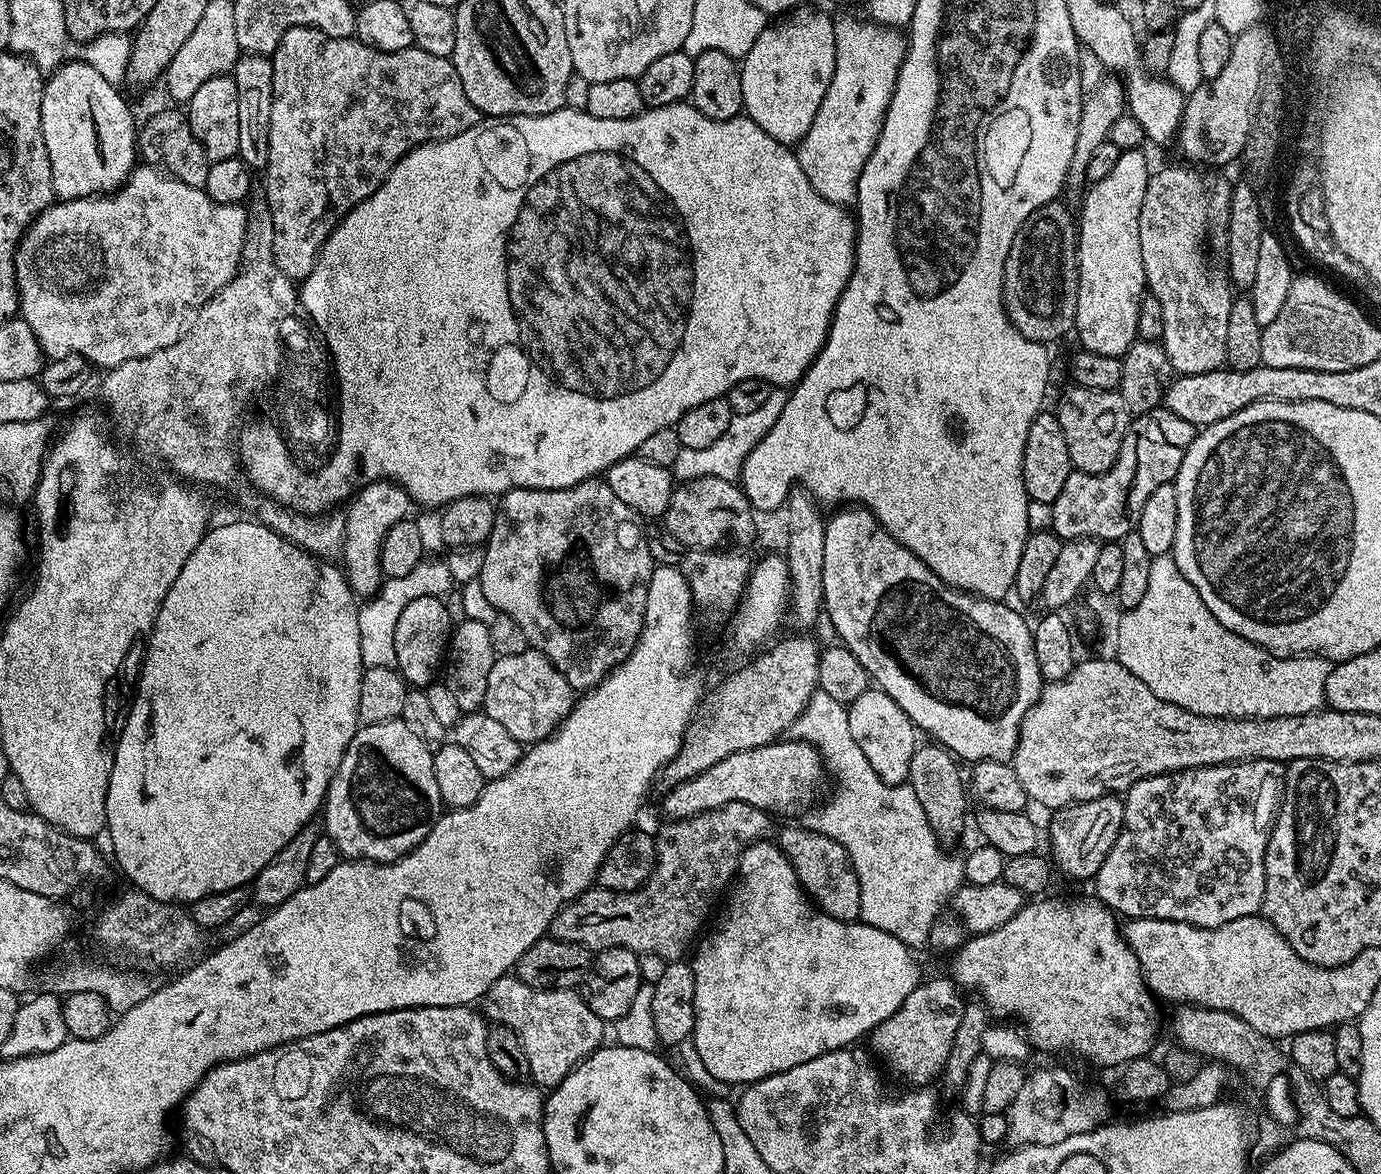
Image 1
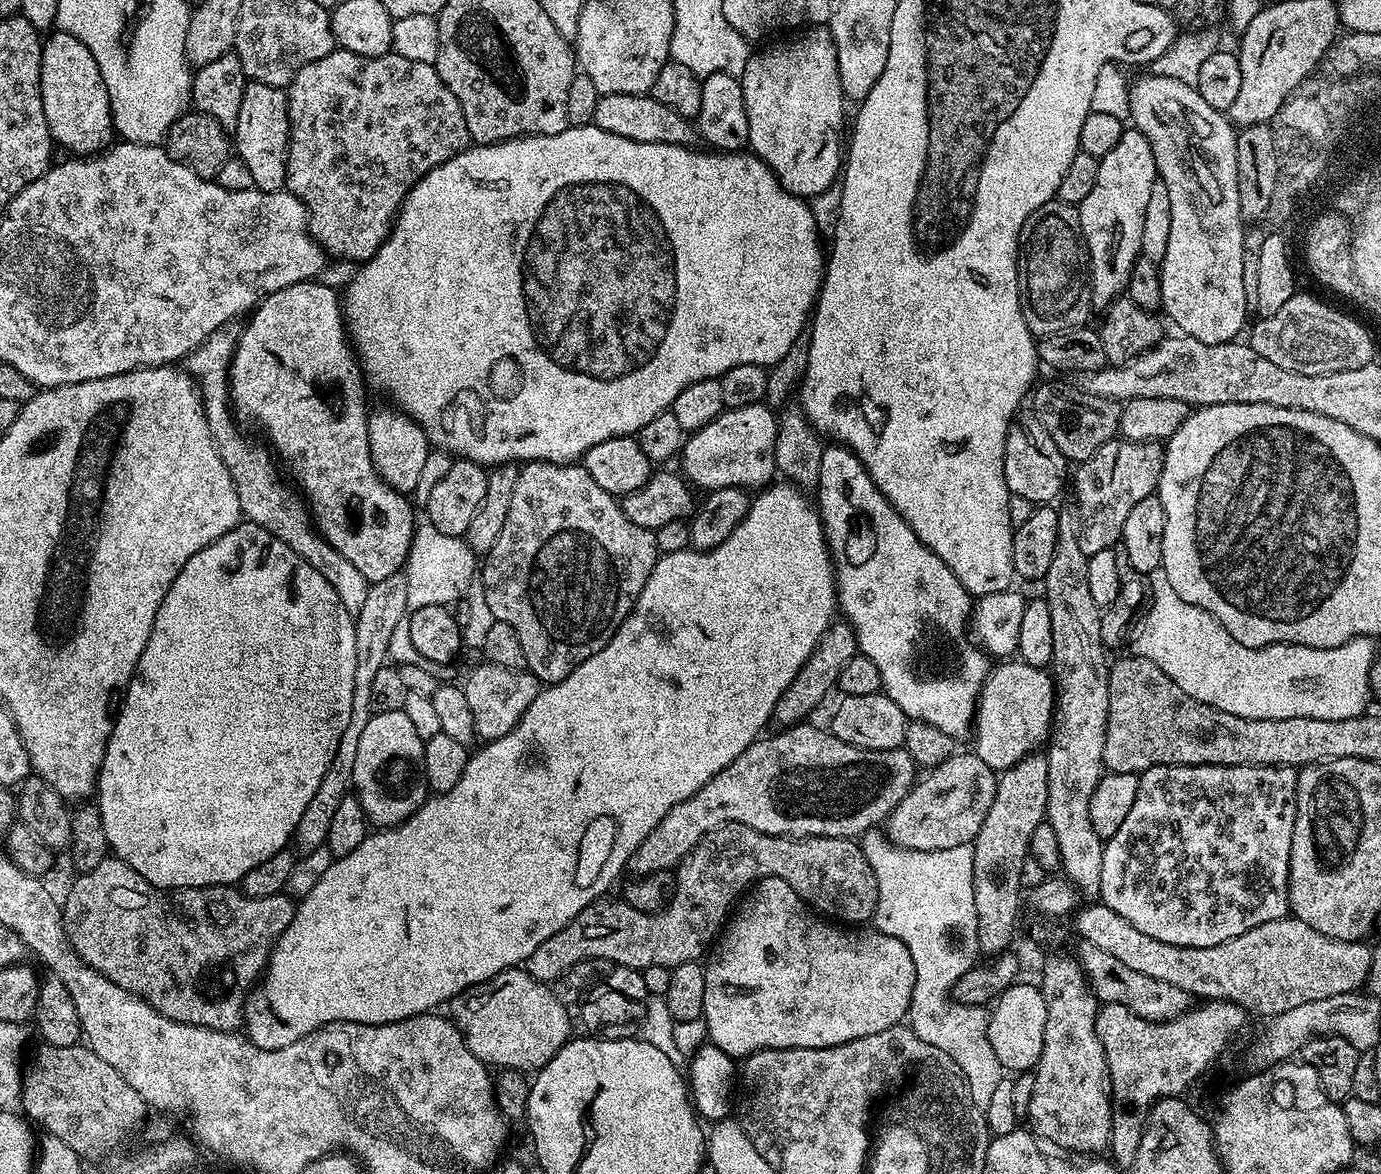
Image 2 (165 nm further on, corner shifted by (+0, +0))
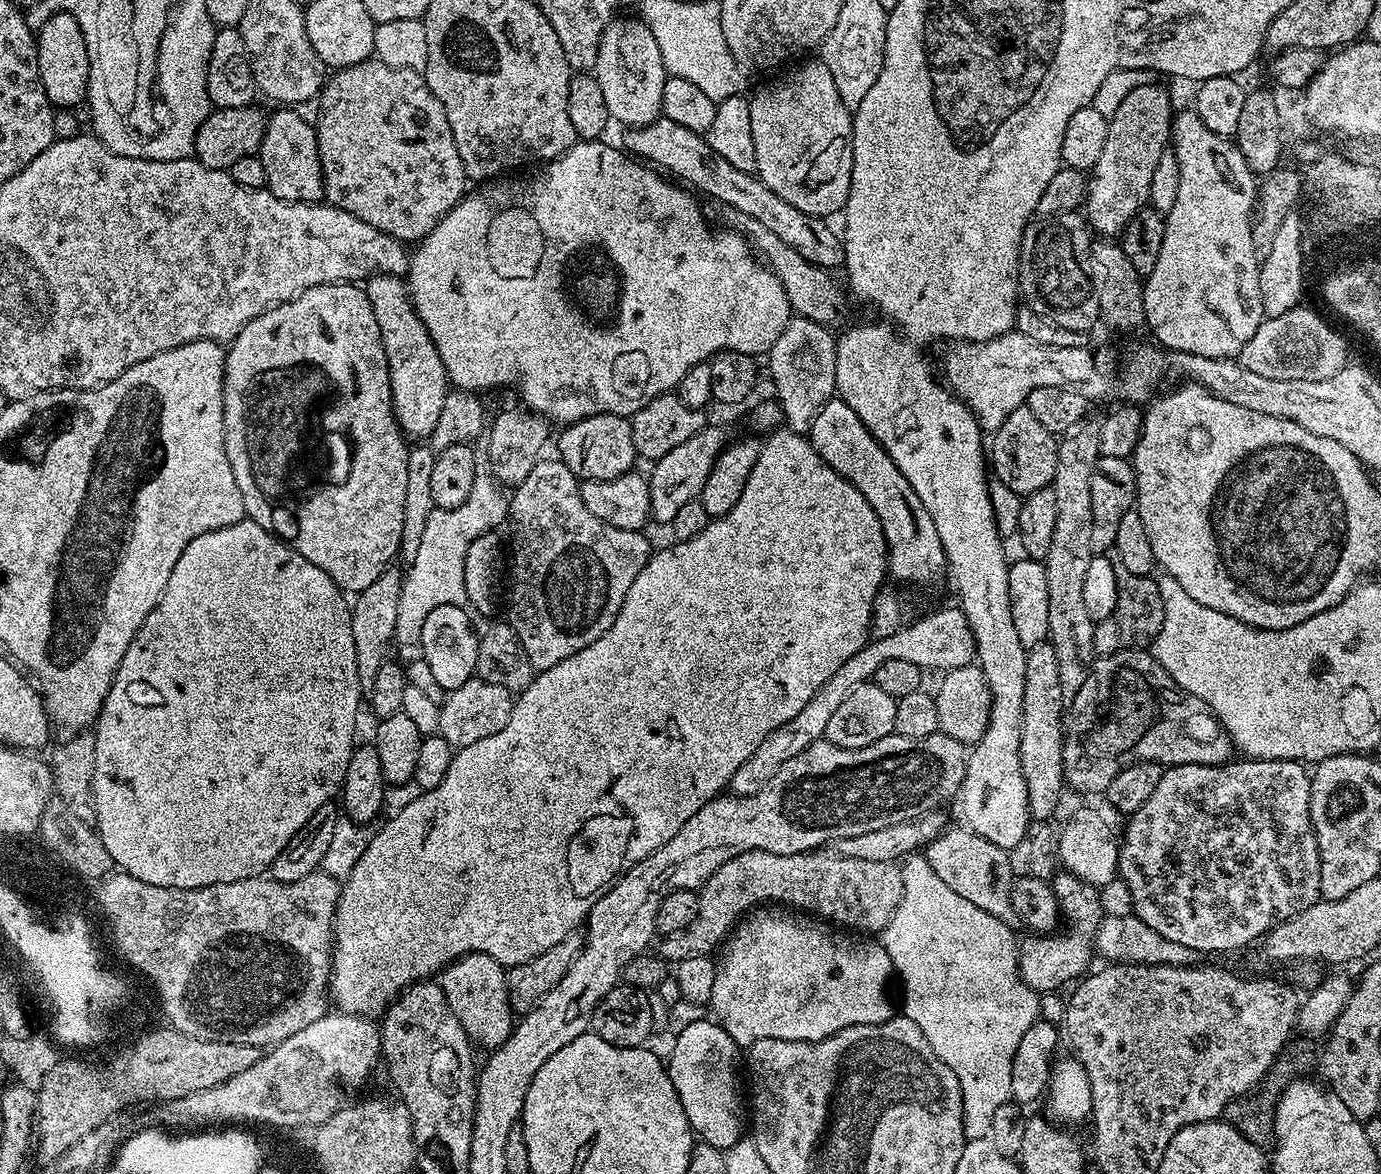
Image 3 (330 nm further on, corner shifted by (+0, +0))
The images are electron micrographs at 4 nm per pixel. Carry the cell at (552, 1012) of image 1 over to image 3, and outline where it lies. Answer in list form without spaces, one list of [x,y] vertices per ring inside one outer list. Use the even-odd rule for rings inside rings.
[[[471,952],[449,964],[443,972],[439,973],[438,983],[440,989],[446,994],[446,1002],[450,1006],[452,1016],[458,1018],[458,1022],[462,1024],[462,1030],[466,1030],[468,1039],[472,1041],[473,1045],[480,1047],[481,1044],[484,1050],[491,1050],[506,1042],[506,1038],[512,1033],[514,1027],[514,1013],[508,1001],[505,965],[481,952]]]

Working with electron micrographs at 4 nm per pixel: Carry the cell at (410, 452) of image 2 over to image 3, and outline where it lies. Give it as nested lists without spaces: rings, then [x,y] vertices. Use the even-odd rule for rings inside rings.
[[[369,276],[363,289],[370,298],[370,310],[374,310],[374,318],[378,318],[378,334],[382,334],[382,350],[386,350],[392,417],[409,441],[427,441],[434,425],[438,423],[438,414],[450,391],[440,349],[434,346],[424,323],[418,318],[412,297],[408,295],[405,281],[401,277]]]

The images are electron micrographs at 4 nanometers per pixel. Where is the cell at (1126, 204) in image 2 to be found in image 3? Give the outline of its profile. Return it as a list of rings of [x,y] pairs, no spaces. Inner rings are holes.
[[[1143,84],[1138,86],[1138,90],[1130,90],[1130,94],[1122,98],[1122,106],[1118,106],[1118,110],[1108,121],[1106,150],[1102,150],[1102,155],[1087,177],[1086,223],[1097,237],[1119,237],[1128,225],[1128,220],[1139,208],[1148,204],[1150,178],[1158,166],[1158,158],[1162,158],[1166,151],[1166,145],[1170,140],[1170,125],[1174,119],[1174,107],[1172,108],[1171,102],[1168,101],[1168,92],[1164,88],[1159,88],[1158,84]]]

